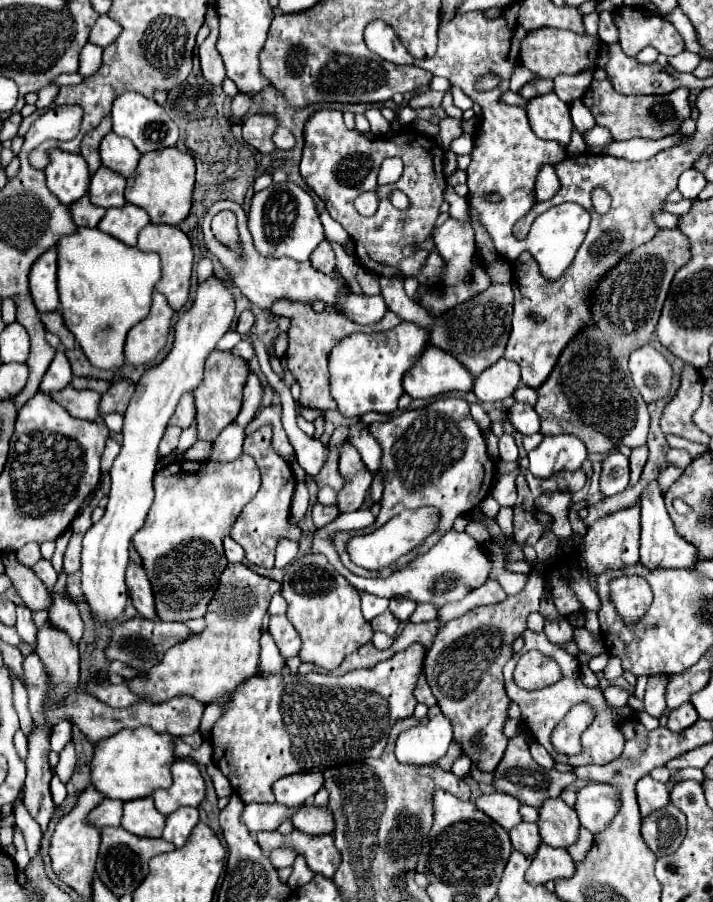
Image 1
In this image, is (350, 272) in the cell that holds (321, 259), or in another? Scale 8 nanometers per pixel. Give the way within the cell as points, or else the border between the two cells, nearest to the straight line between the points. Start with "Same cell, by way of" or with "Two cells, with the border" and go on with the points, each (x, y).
Two cells, with the border (331, 242), (332, 247), (335, 251), (335, 260), (337, 263), (336, 268)

